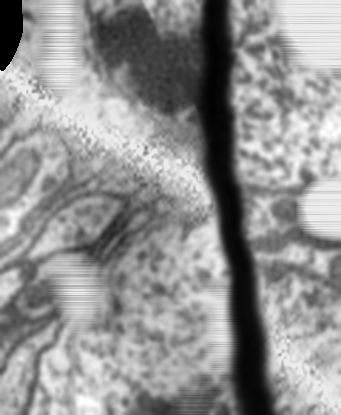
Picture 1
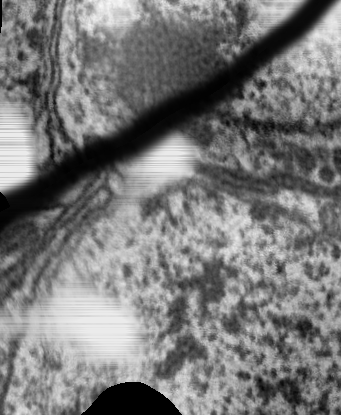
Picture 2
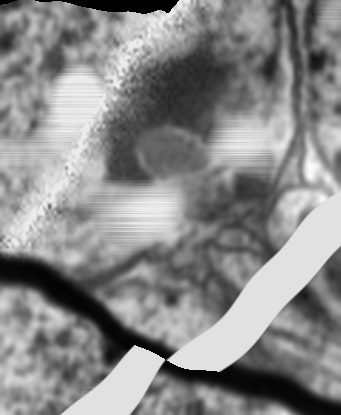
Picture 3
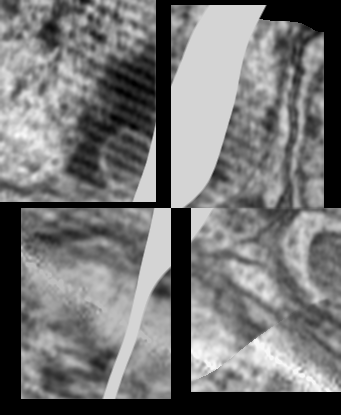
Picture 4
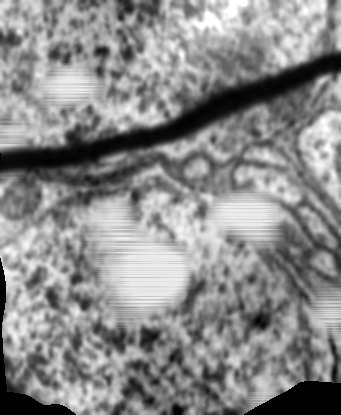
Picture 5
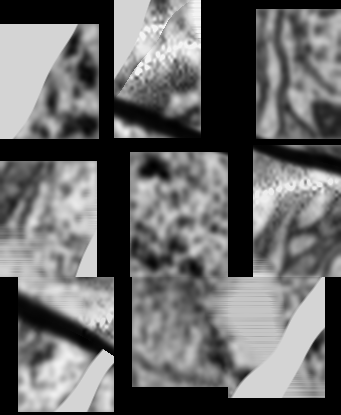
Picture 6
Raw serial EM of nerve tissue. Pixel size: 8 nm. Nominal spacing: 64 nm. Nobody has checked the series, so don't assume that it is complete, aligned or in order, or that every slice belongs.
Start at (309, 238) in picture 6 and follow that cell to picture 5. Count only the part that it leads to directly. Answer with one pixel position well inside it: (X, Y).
(322, 261)

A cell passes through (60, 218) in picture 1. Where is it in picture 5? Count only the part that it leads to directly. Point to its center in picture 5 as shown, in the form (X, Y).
(267, 183)

